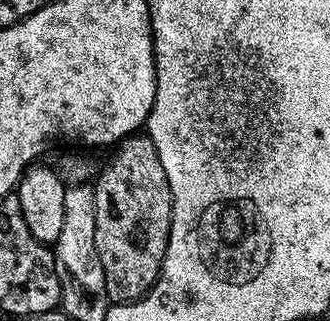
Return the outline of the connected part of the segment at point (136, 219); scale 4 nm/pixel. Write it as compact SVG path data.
M134 133L116 144L113 160L92 184L95 193L95 249L103 261L103 277L113 303L132 303L161 278L169 230L173 220L173 194L148 134Z

